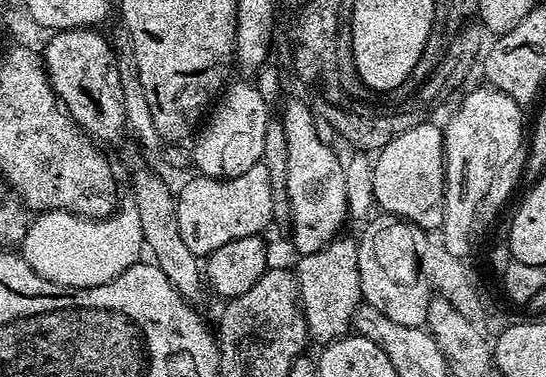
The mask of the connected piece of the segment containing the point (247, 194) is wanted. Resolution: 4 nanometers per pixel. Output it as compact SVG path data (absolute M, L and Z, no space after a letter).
M258 163L240 177L227 180L195 175L192 181L184 183L183 190L178 190L175 210L177 227L181 227L181 239L185 239L185 247L189 247L196 257L206 258L207 254L217 251L217 247L225 247L225 243L233 243L233 239L262 234L262 229L272 224L273 199L269 171L262 163Z

